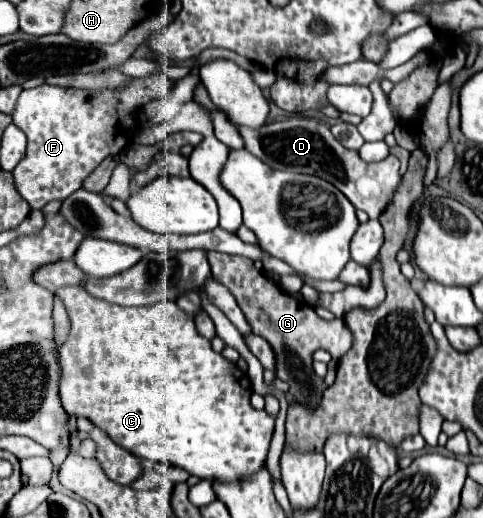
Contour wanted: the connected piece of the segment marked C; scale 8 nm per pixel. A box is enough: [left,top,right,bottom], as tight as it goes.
[56,286,274,482]

